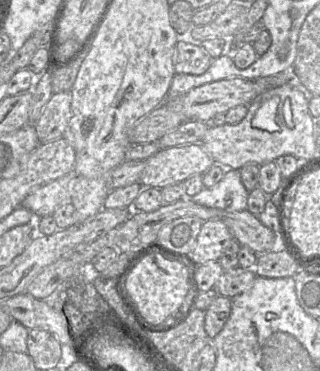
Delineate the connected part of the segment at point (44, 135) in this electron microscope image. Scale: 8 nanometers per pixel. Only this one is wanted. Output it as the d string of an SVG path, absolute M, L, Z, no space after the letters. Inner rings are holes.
M70 91L52 95L35 123L40 144L63 138L71 117L71 101Z

